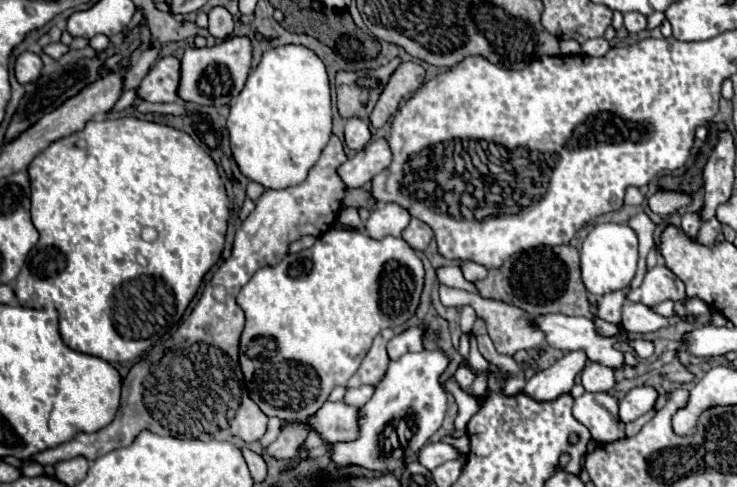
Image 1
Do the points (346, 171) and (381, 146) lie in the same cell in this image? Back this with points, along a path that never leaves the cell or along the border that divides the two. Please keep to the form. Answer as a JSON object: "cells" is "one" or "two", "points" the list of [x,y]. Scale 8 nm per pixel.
{"cells":"one","points":[[350,176]]}

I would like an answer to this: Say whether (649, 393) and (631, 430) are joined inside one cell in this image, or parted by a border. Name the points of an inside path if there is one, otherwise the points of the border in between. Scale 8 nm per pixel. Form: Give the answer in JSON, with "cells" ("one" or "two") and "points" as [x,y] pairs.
{"cells":"two","points":[[625,425],[629,424],[630,422],[633,422],[634,420],[636,420],[636,418],[643,416],[644,414],[646,414],[646,412],[653,411]]}

